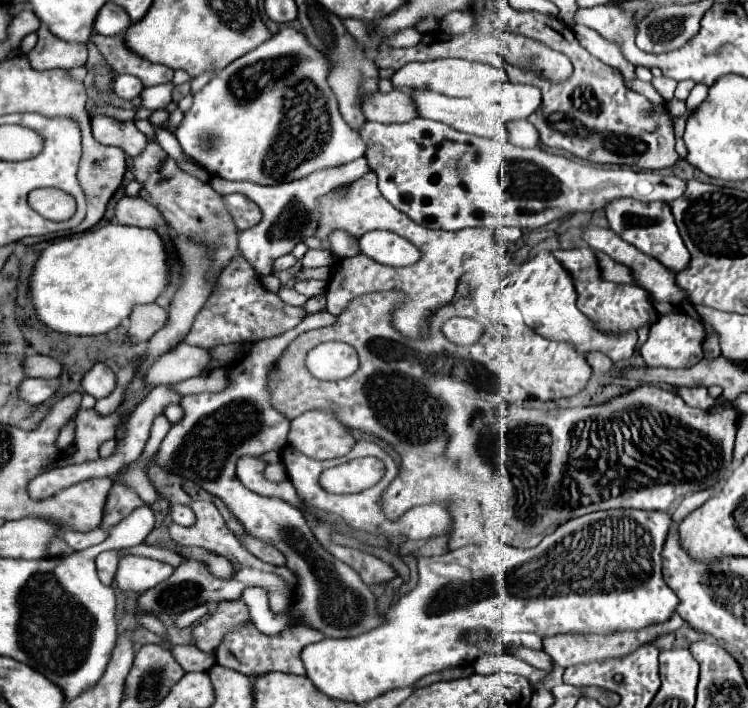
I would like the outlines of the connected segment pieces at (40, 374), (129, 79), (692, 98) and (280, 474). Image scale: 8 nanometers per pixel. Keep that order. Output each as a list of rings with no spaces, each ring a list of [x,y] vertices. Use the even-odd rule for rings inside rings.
[[[27,356],[23,366],[27,378],[57,378],[61,374],[61,364],[49,356]]]
[[[119,74],[113,82],[113,92],[125,100],[133,100],[135,96],[139,96],[141,90],[143,90],[141,80],[131,74]]]
[[[697,84],[697,86],[691,90],[689,98],[687,98],[687,108],[691,110],[691,108],[699,106],[699,104],[705,100],[705,96],[707,96],[707,86],[705,86],[705,84]]]
[[[277,462],[277,464],[269,464],[269,466],[265,468],[265,476],[267,476],[269,480],[273,480],[273,482],[281,482],[281,480],[287,478],[285,468],[283,468],[281,462]]]

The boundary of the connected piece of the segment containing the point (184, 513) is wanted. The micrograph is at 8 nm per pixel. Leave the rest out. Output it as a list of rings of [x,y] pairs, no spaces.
[[[173,506],[171,508],[171,518],[173,522],[181,524],[181,526],[191,526],[195,524],[195,512],[189,508],[189,506]]]

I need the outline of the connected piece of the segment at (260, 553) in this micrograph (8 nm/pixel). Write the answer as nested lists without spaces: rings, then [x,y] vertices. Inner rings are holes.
[[[245,536],[243,542],[245,542],[245,546],[249,548],[249,552],[251,552],[253,556],[257,556],[259,560],[269,562],[269,564],[273,564],[273,566],[285,564],[285,556],[283,556],[277,548],[273,548],[271,544],[265,544],[265,542],[261,542],[261,540],[257,540],[257,538],[251,538],[251,536]]]

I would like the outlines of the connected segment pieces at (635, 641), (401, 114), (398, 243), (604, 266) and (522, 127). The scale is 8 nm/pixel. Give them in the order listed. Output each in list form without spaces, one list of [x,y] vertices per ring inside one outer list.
[[[675,614],[669,622],[653,624],[649,628],[643,628],[643,630],[637,630],[637,632],[615,632],[615,634],[609,634],[609,636],[597,636],[595,634],[595,636],[553,636],[553,638],[545,638],[543,648],[553,658],[555,664],[559,664],[561,668],[569,668],[569,666],[577,666],[577,664],[591,664],[591,662],[623,658],[625,656],[625,644],[629,644],[627,652],[635,652],[643,644],[653,644],[659,636],[675,632],[681,626],[683,626],[683,620],[679,618],[679,614]]]
[[[393,88],[391,92],[373,92],[371,96],[365,96],[361,100],[363,116],[373,122],[383,122],[383,124],[401,124],[409,122],[417,116],[413,98],[409,92]]]
[[[373,230],[361,236],[359,248],[365,256],[373,258],[379,264],[389,264],[389,266],[409,266],[421,256],[411,242],[385,230]]]
[[[597,252],[599,256],[599,266],[601,266],[601,274],[605,280],[611,280],[611,282],[623,282],[623,284],[633,284],[633,278],[631,278],[631,270],[615,260],[611,260],[607,254],[603,252]]]
[[[513,120],[511,124],[507,124],[507,132],[509,132],[509,142],[521,148],[535,148],[539,144],[539,134],[535,130],[535,126],[531,126],[527,120]]]

